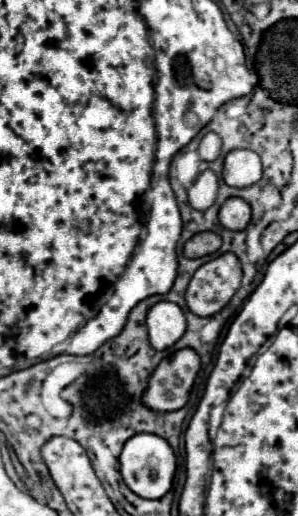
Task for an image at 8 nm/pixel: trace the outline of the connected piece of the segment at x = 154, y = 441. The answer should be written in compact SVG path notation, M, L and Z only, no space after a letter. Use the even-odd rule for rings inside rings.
M135 434L133 438L129 438L123 446L123 452L121 452L121 476L125 480L125 484L129 486L129 490L133 490L137 496L141 498L163 498L169 490L171 490L171 482L173 482L173 474L175 474L175 454L169 446L167 440L163 440L161 436L157 434ZM149 456L155 456L159 460L159 468L155 474L151 474L147 468L145 468L145 460Z

